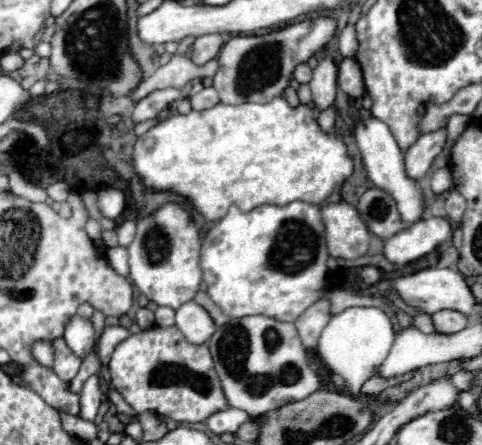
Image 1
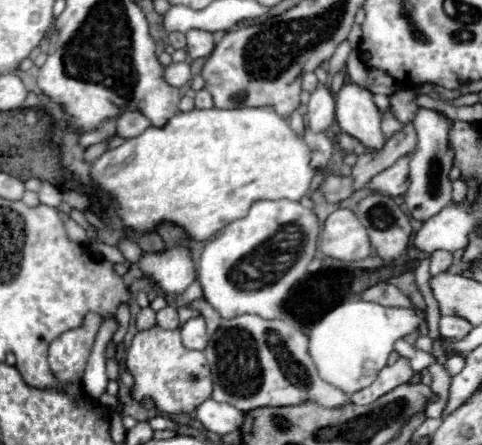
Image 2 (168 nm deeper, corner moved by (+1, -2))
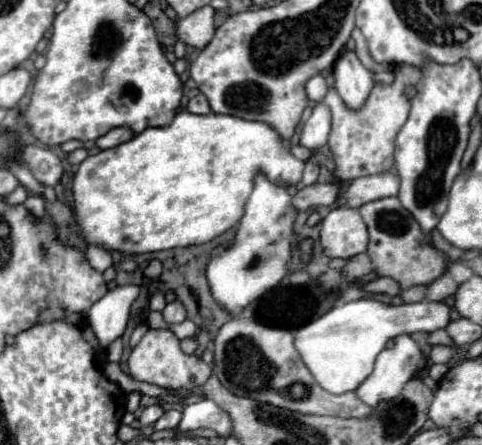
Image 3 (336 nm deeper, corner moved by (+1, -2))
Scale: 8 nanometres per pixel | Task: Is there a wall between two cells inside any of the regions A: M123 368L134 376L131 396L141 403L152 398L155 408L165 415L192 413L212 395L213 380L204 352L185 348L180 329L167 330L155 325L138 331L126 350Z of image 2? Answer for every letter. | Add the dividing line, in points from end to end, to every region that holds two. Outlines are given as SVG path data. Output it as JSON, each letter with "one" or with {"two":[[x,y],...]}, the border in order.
{"A":"one"}

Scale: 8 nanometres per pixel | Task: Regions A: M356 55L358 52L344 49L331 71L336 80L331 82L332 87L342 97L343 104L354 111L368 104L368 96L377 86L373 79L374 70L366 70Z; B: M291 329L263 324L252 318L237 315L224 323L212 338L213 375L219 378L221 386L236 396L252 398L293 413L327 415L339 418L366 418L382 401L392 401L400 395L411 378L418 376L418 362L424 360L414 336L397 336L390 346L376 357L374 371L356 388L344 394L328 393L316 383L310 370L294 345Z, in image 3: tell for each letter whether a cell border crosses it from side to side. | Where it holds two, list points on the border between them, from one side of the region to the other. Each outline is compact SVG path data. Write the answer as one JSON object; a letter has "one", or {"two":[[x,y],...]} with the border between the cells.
{"A":"one","B":{"two":[[355,391],[357,396],[372,409]]}}

